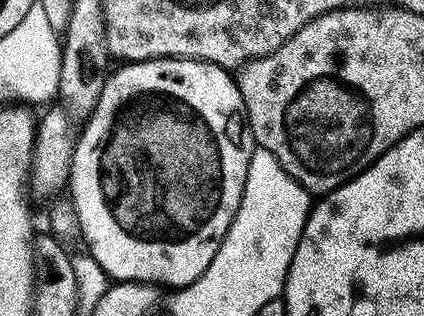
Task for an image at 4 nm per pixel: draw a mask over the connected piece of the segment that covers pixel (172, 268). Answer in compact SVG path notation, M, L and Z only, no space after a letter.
M146 59L140 63L124 62L120 71L112 70L106 77L103 92L82 128L75 145L75 156L71 162L69 198L75 204L79 218L79 234L82 242L87 242L93 258L110 278L125 283L149 283L162 285L167 289L182 289L209 269L209 261L217 253L237 209L245 189L245 177L249 173L252 144L245 138L245 112L239 84L226 67L218 67L200 59Z

